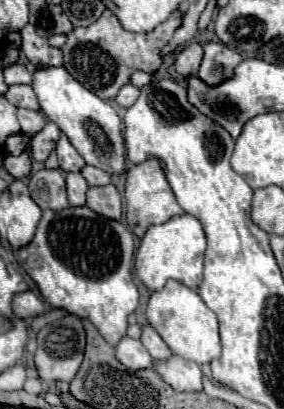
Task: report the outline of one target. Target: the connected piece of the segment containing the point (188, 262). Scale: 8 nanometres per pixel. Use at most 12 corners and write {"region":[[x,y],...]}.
{"region":[[192,215],[152,225],[136,275],[158,291],[168,279],[202,283],[206,235]]}

